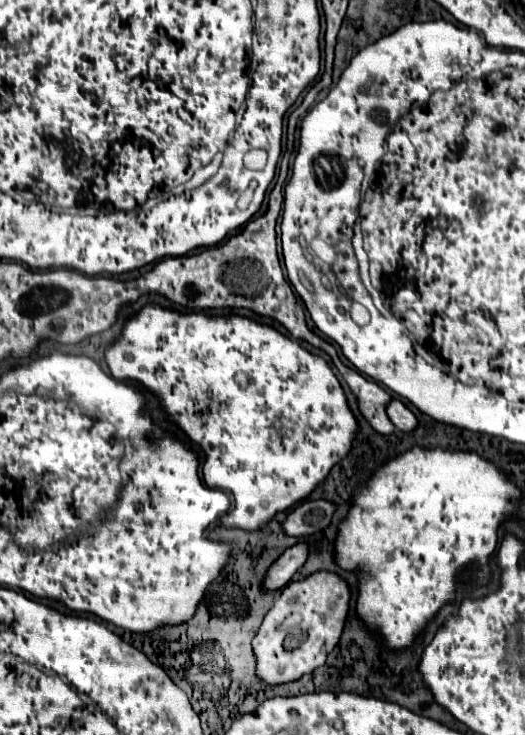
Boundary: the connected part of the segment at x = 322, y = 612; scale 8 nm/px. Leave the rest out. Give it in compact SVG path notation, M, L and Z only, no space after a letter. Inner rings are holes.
M317 572L301 582L287 584L281 590L281 596L275 600L275 604L267 612L261 628L257 630L257 634L251 642L255 660L257 660L257 666L255 666L257 678L267 682L269 686L279 686L279 684L295 682L301 676L311 674L315 668L323 666L329 652L335 648L335 644L341 638L343 624L345 624L345 618L349 612L349 598L351 598L349 586L337 574L331 574L331 572Z

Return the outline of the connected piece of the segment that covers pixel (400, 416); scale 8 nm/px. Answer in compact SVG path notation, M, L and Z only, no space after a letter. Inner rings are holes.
M393 398L387 404L387 416L393 422L393 426L401 432L411 432L417 426L417 418L413 416L413 412L397 398Z

